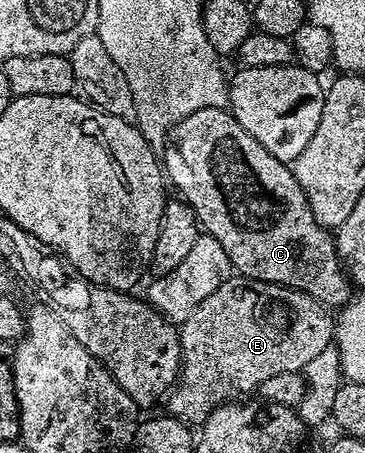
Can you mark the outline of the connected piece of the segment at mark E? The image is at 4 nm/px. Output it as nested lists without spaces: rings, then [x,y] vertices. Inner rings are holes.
[[[239,275],[229,277],[214,295],[206,295],[188,318],[179,322],[180,373],[166,394],[167,412],[189,426],[199,427],[219,405],[243,398],[243,393],[255,394],[266,379],[283,372],[304,371],[312,359],[333,344],[334,317],[328,313],[318,299],[297,289]]]

